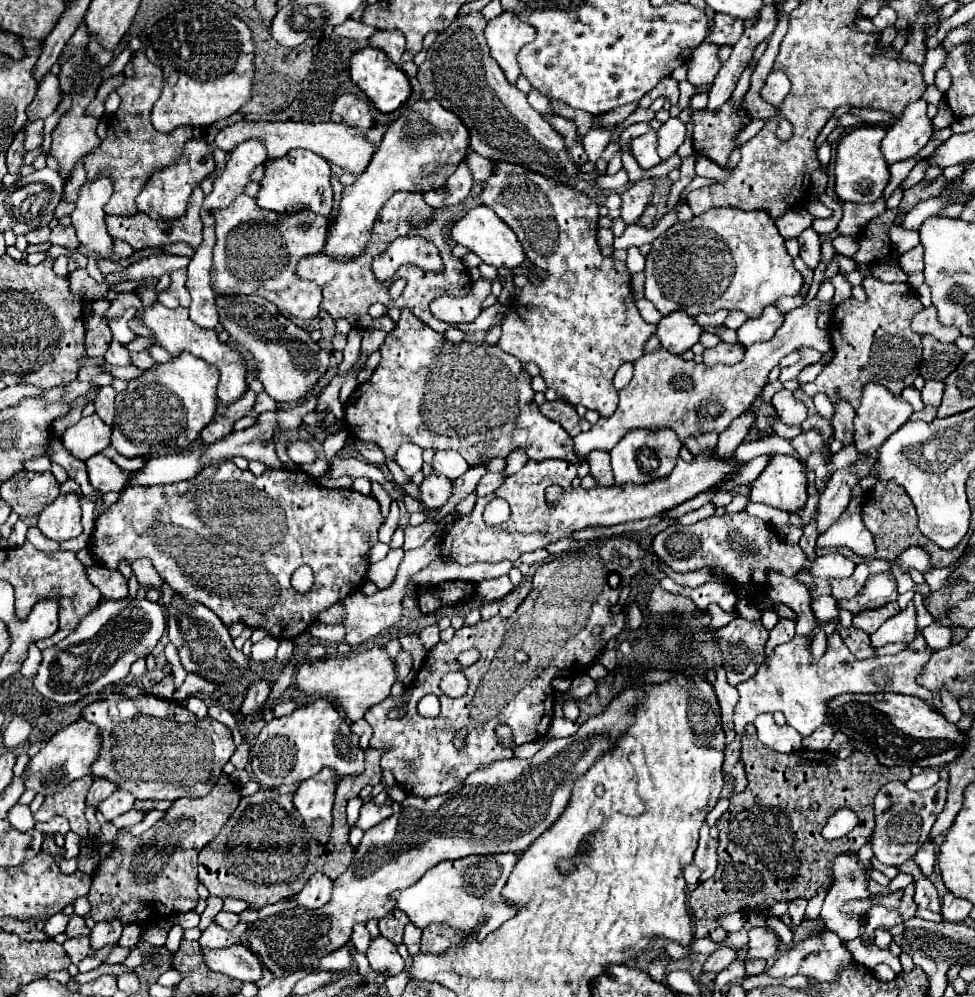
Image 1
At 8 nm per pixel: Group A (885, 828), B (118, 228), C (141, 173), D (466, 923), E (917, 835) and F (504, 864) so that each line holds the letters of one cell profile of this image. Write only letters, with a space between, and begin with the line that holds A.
A E
B
C
D F

